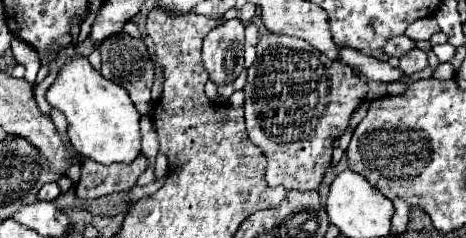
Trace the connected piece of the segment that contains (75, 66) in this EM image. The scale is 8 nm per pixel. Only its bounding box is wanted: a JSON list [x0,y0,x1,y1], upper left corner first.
[46,58,140,164]

